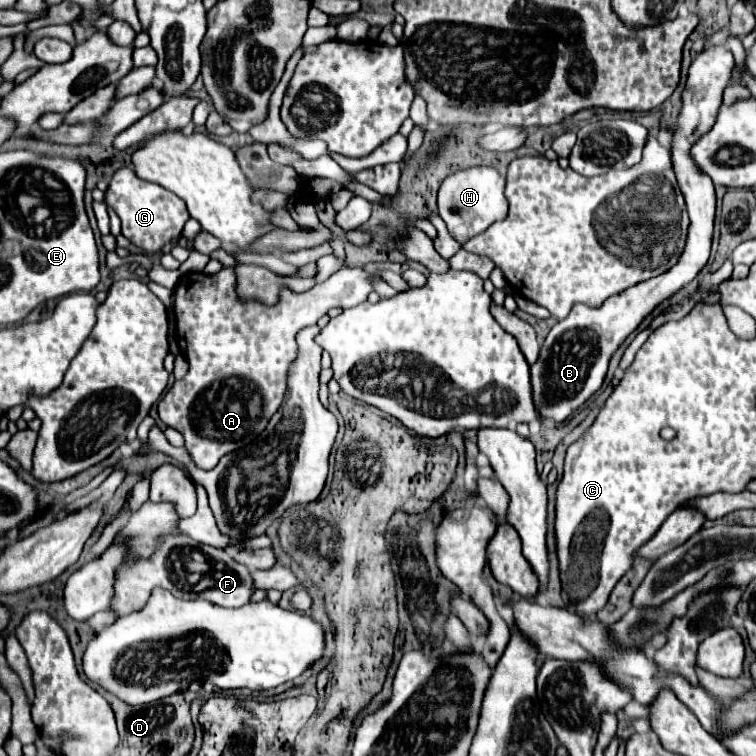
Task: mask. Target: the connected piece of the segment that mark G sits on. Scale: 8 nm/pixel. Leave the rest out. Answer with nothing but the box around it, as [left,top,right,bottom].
[105,167,189,253]

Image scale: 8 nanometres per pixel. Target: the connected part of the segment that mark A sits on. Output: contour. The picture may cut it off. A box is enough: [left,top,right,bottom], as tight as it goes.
[159,267,377,469]

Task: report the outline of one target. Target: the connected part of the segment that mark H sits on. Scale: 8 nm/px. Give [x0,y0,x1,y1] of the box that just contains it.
[439,167,507,245]

